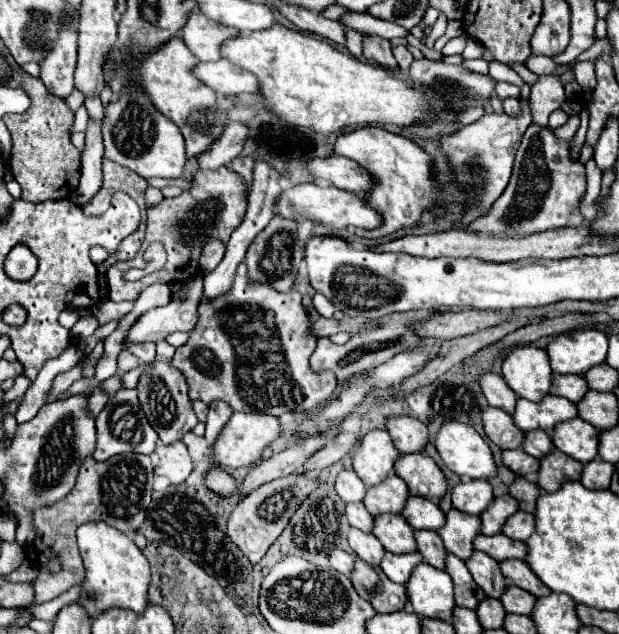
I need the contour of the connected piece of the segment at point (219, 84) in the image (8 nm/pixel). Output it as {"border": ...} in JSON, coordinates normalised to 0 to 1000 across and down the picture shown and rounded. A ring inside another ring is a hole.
{"border":[[[367,95],[351,98],[321,98],[312,104],[312,117],[351,148],[386,148],[386,145],[418,145],[415,123],[389,110]]]}

